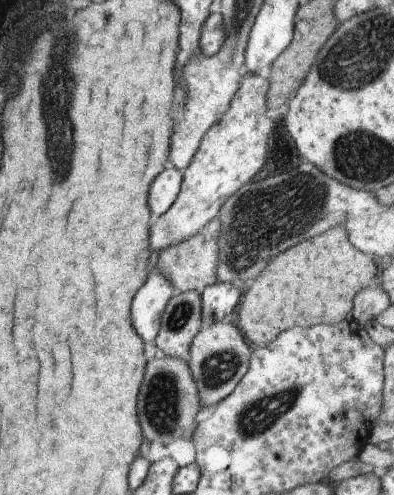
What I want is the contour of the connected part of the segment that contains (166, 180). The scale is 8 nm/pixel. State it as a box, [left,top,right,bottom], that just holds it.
[147,164,182,220]

